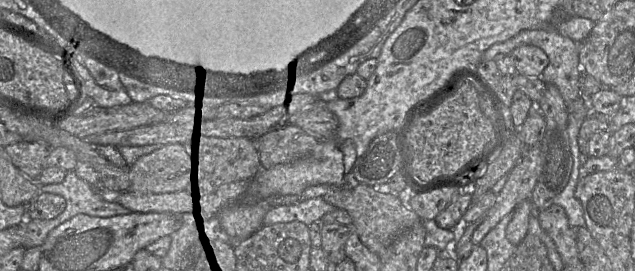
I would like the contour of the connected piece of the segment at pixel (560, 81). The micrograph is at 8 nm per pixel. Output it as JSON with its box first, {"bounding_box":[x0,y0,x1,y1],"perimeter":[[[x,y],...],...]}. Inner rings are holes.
{"bounding_box":[482,30,584,106],"perimeter":[[[523,30],[504,42],[492,45],[483,53],[482,60],[494,60],[498,54],[511,55],[516,47],[525,44],[541,48],[548,56],[549,64],[544,69],[541,78],[546,84],[553,84],[558,88],[566,106],[567,103],[572,103],[580,97],[580,77],[584,72],[579,62],[579,44],[556,30]]]}

